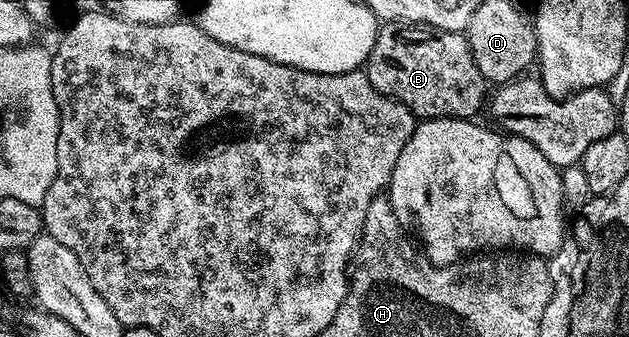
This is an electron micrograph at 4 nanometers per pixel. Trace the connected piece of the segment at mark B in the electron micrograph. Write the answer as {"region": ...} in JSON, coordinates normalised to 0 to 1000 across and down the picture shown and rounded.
{"region":[[[612,65],[601,80],[596,136],[583,181],[583,223],[590,255],[610,285],[618,285],[633,309],[647,315],[663,350],[752,350],[763,326],[765,306],[773,306],[774,240],[762,220],[755,172],[731,92],[714,77],[684,77],[680,71],[653,71]]]}

